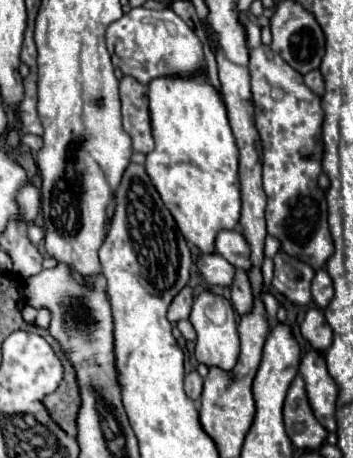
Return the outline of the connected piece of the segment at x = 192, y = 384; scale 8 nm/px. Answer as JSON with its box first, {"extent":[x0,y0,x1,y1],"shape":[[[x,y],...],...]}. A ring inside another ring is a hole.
{"extent":[184,371,202,399],"shape":[[[190,371],[184,381],[186,381],[186,395],[190,399],[198,399],[202,393],[202,377],[198,375],[198,371]]]}

